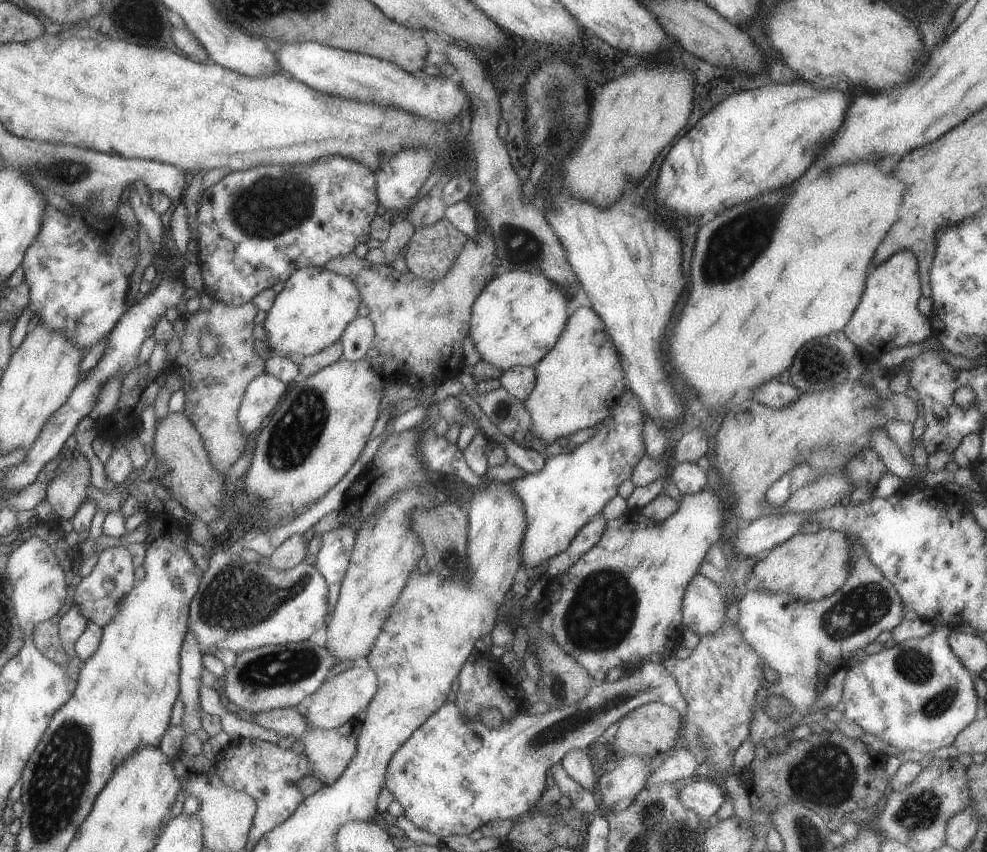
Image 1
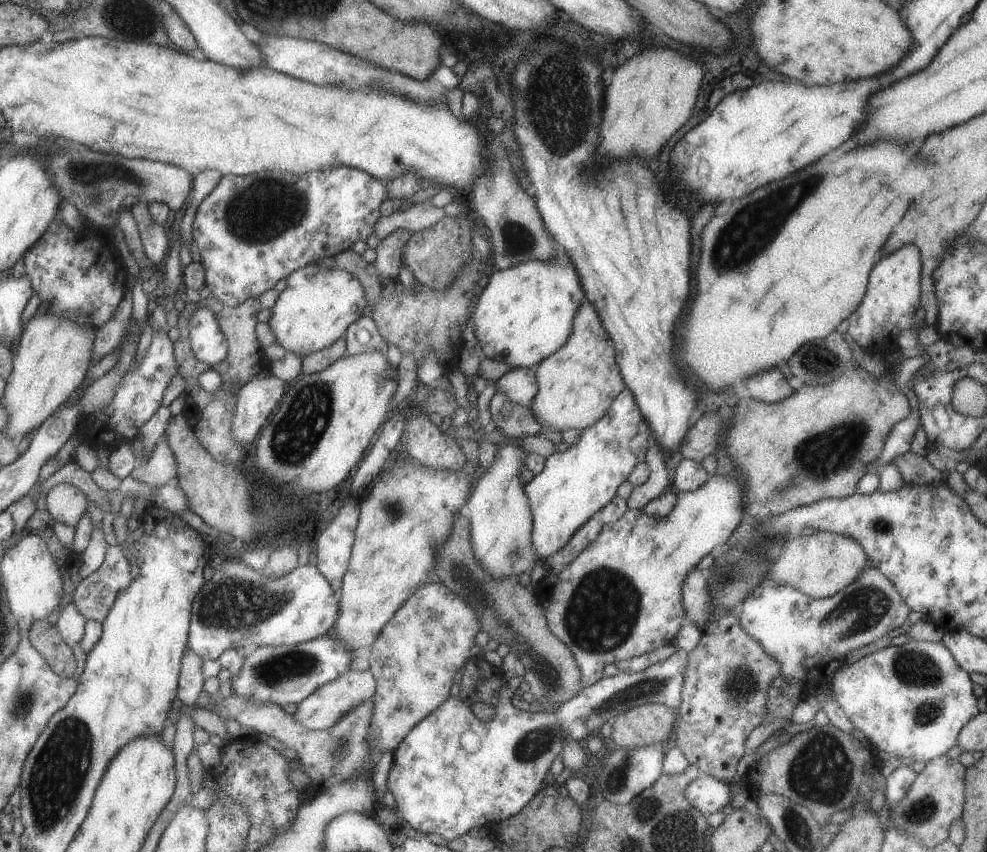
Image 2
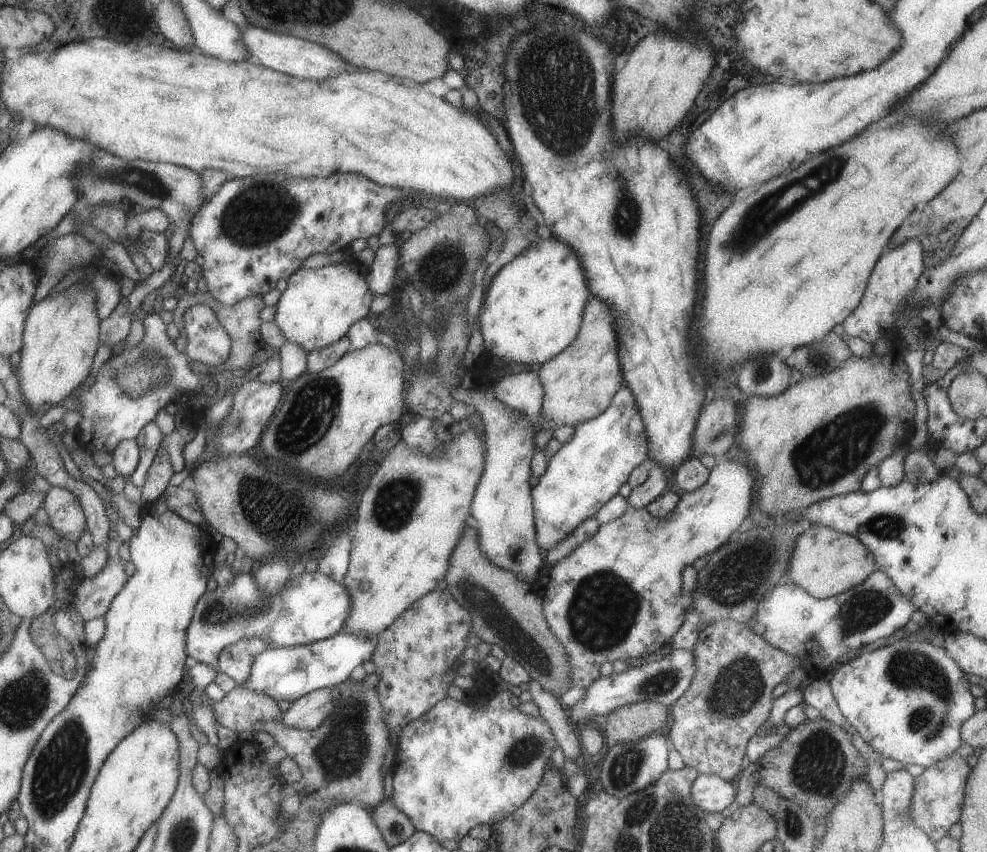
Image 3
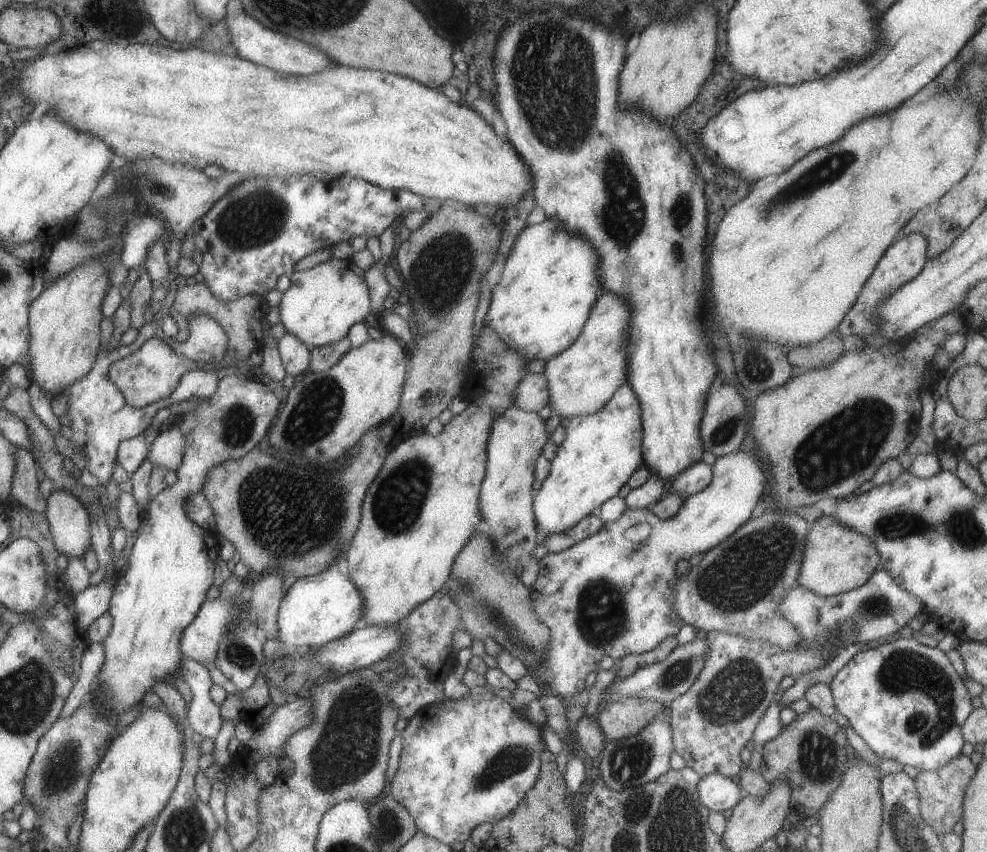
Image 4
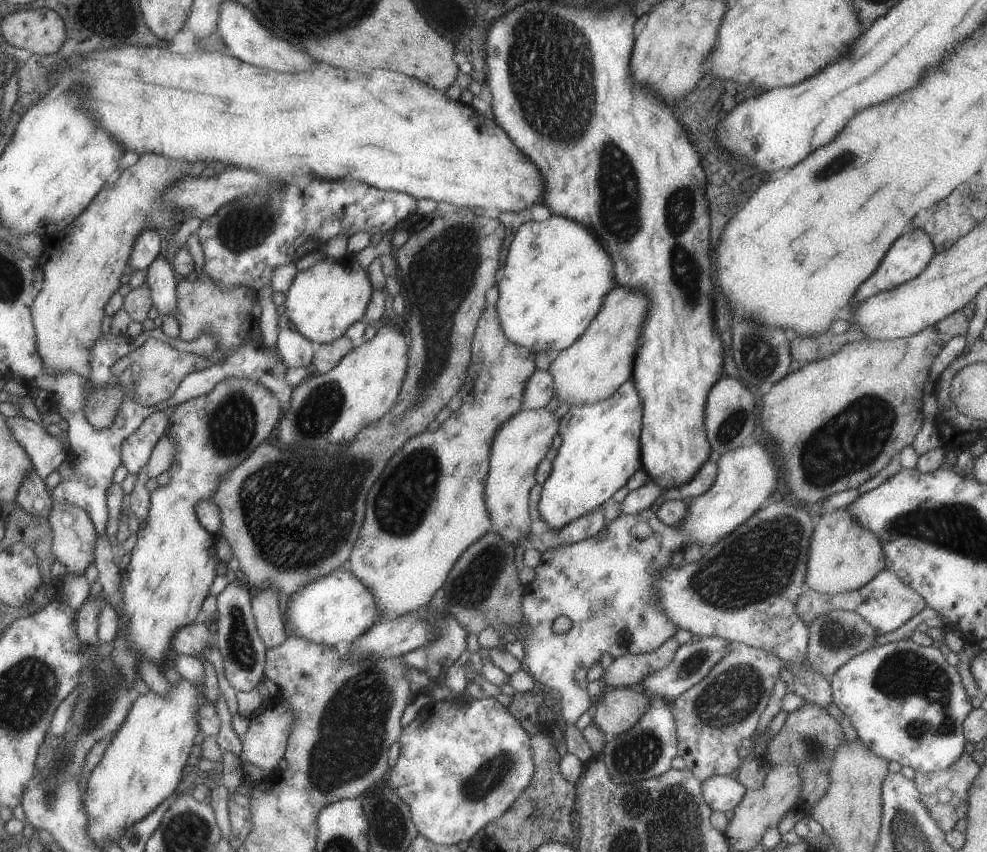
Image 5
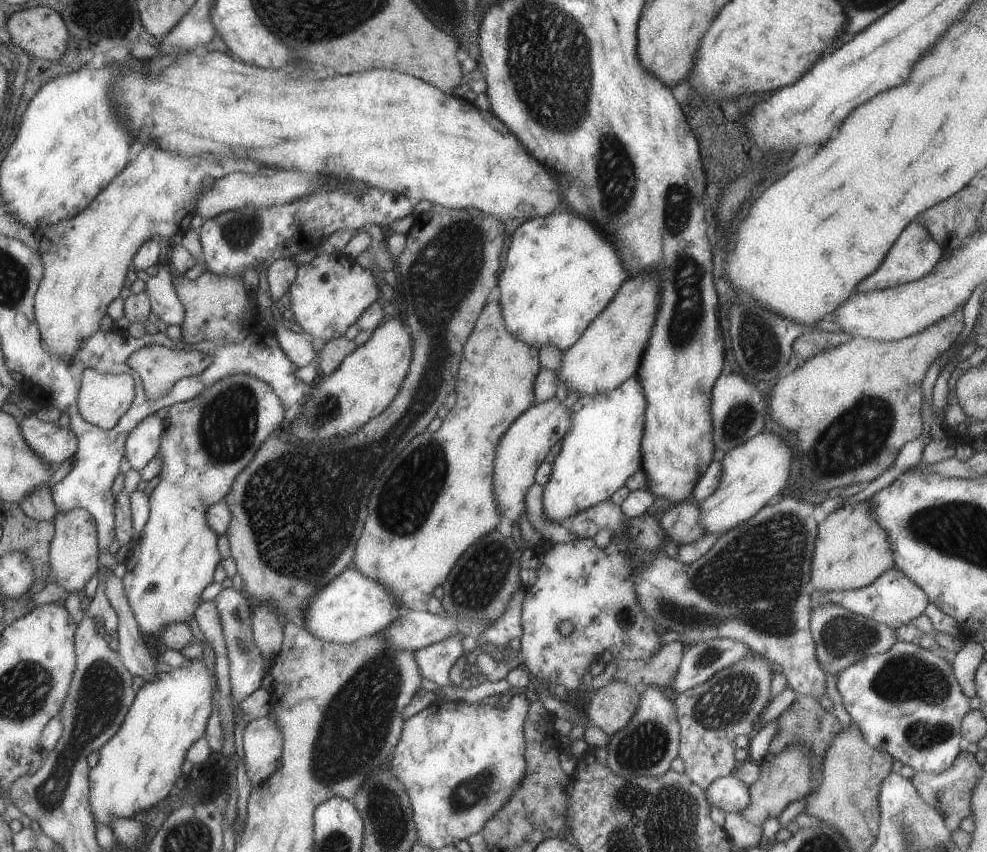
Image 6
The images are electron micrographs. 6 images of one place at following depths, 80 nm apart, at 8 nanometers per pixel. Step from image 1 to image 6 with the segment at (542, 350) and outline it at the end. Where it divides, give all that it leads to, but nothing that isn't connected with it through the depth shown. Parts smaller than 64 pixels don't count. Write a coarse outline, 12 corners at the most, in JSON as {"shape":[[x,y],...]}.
{"shape":[[559,209],[513,232],[505,328],[573,346],[629,277],[597,226]]}

